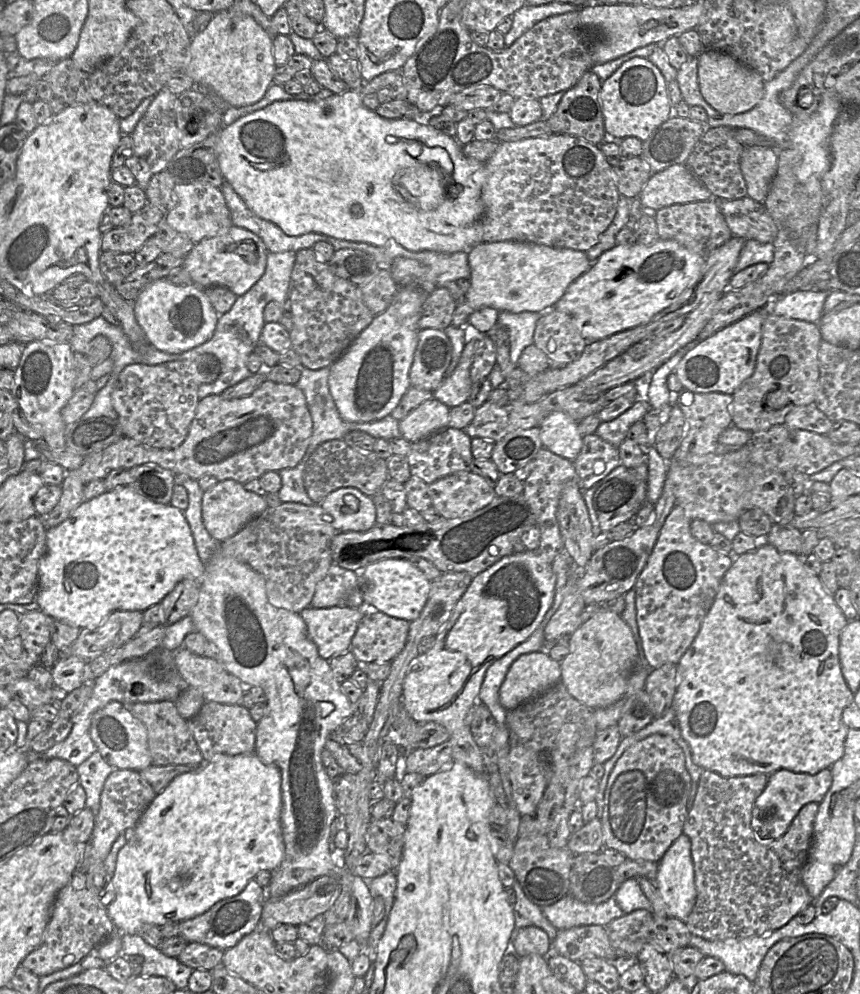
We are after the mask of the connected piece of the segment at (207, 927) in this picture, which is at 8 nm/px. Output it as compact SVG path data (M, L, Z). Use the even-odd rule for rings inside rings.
M252 879L238 895L223 899L206 912L180 922L179 935L182 936L187 943L197 942L226 951L235 946L244 936L260 928L263 903L264 889L255 879Z

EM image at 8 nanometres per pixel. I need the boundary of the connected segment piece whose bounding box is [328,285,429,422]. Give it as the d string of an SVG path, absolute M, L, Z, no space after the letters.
M417 285L399 287L391 305L375 316L330 366L328 385L341 418L372 422L390 415L411 386L409 372L418 343L418 321L427 294Z

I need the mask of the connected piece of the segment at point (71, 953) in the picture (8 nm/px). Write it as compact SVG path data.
M77 869L71 881L57 894L50 920L39 947L29 953L21 966L43 977L78 963L115 932L101 900L88 889L86 874Z

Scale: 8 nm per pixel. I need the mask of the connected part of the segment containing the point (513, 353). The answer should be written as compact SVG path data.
M500 311L497 324L505 327L510 337L510 361L516 366L523 350L533 344L536 323L541 313Z

